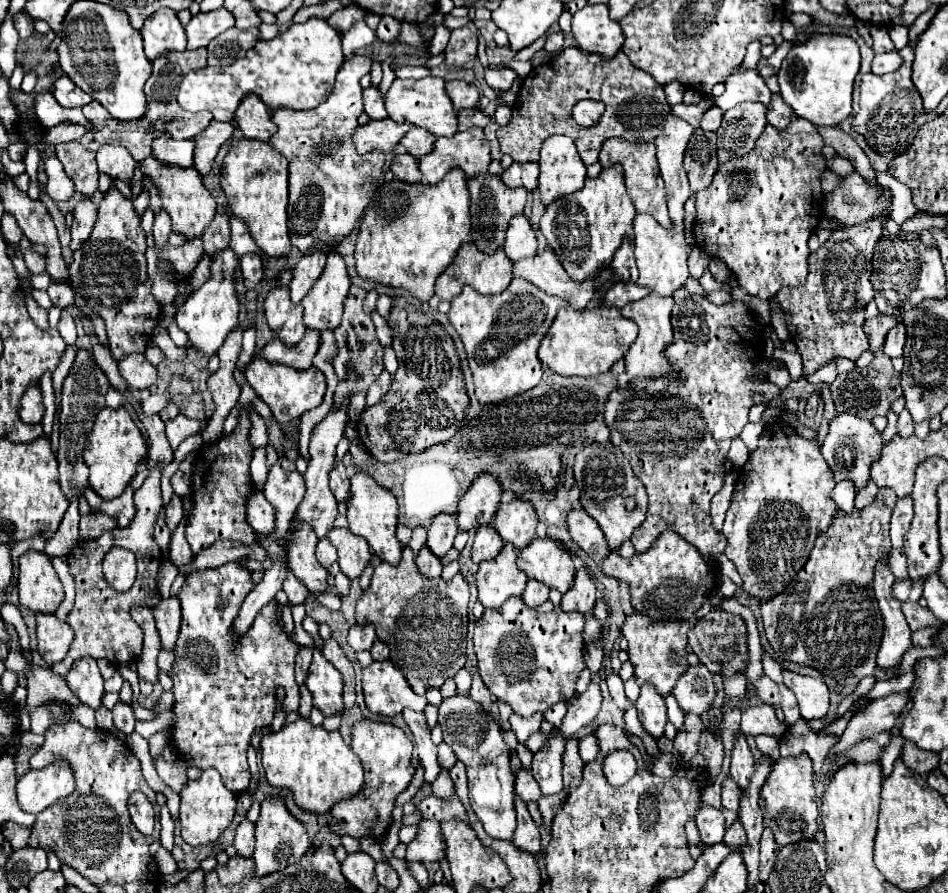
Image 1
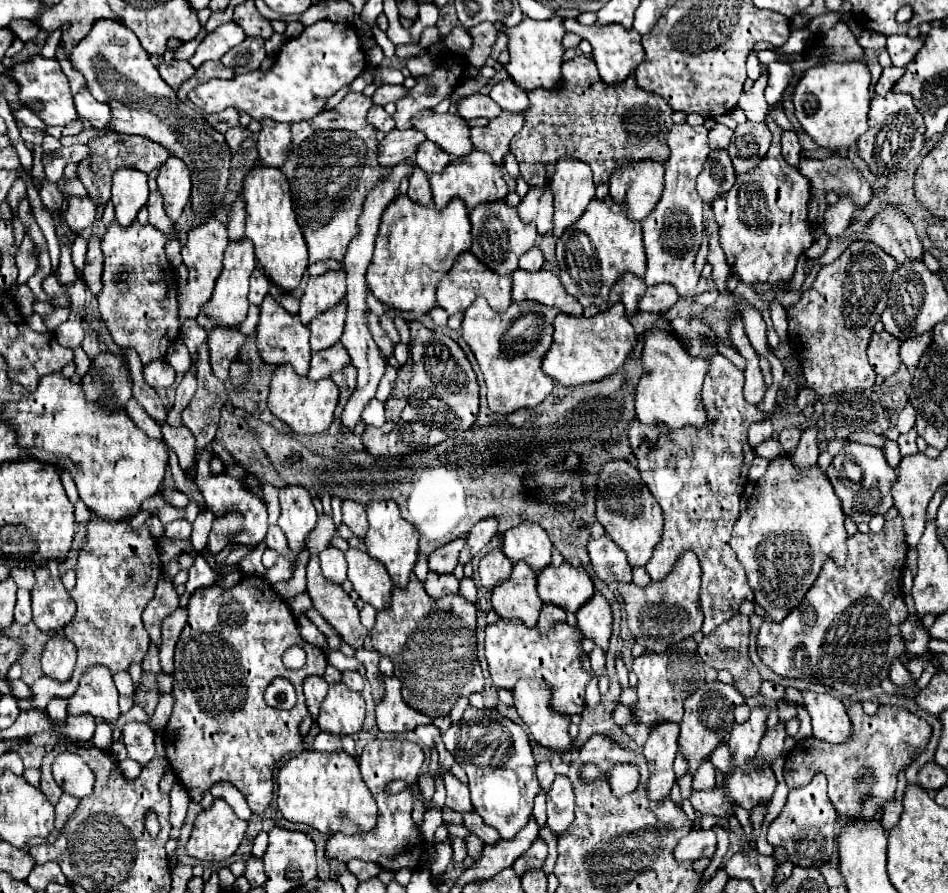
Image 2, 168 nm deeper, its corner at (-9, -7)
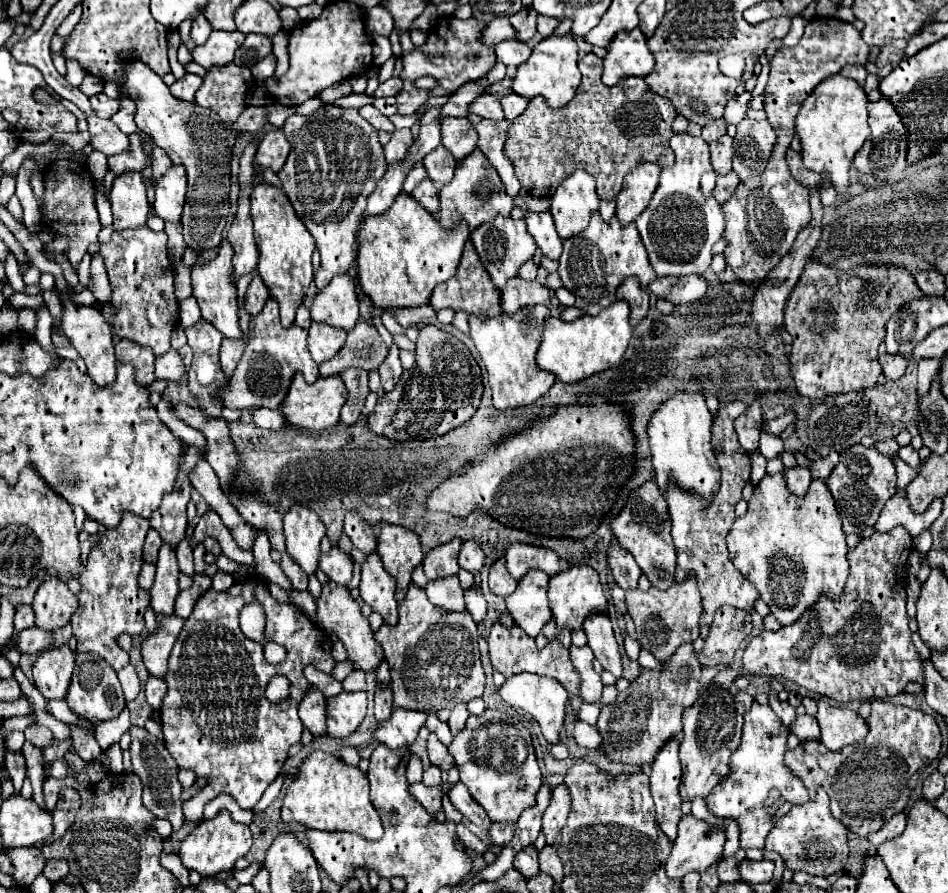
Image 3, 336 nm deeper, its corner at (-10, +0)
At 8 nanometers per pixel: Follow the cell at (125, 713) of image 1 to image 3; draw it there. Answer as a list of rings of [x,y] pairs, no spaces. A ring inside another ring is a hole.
[[[132,727],[132,745],[130,745],[130,753],[132,753],[132,765],[134,765],[134,773],[144,781],[144,793],[142,793],[142,801],[146,805],[146,809],[156,817],[156,819],[168,819],[172,823],[172,829],[178,831],[184,825],[184,815],[182,815],[182,785],[178,781],[178,765],[172,759],[172,755],[162,747],[162,741],[154,735],[150,735],[146,729],[140,727]]]

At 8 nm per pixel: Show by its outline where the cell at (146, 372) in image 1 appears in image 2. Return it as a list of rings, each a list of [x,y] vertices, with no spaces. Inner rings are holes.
[[[155,360],[147,364],[143,368],[143,376],[145,376],[145,382],[155,390],[169,388],[175,382],[175,370],[165,360]]]

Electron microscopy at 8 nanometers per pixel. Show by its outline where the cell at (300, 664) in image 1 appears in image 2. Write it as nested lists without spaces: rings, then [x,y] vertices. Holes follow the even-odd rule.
[[[307,676],[305,678],[305,698],[307,698],[307,708],[313,718],[317,718],[321,702],[327,694],[327,682],[323,676]]]

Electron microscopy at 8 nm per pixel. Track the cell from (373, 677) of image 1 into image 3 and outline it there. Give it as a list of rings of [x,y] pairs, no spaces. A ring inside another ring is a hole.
[[[394,709],[392,717],[388,721],[384,721],[374,731],[374,741],[384,743],[390,749],[410,747],[416,741],[418,731],[424,725],[424,721],[426,721],[424,713],[406,711],[406,709]]]

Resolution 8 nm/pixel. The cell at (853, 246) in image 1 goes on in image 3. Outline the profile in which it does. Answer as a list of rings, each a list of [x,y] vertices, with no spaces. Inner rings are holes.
[[[810,261],[804,267],[804,273],[800,275],[800,281],[794,287],[794,293],[788,299],[788,305],[784,309],[784,329],[792,335],[792,377],[796,381],[796,389],[800,395],[808,399],[824,399],[832,393],[848,393],[854,389],[864,389],[876,385],[878,375],[882,373],[882,367],[878,363],[878,345],[884,341],[884,329],[888,323],[888,317],[896,313],[896,309],[902,309],[914,299],[920,299],[922,293],[908,271],[898,269],[894,265],[860,265],[850,271],[840,271],[834,267],[824,267],[818,261]],[[818,303],[830,303],[834,307],[834,327],[828,329],[824,341],[822,337],[816,337],[812,333],[814,325],[814,307]]]

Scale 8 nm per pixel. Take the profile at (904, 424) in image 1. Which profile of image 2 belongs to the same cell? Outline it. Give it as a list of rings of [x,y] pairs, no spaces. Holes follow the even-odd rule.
[[[915,428],[909,430],[907,434],[901,434],[901,436],[899,436],[897,444],[899,444],[903,456],[909,456],[909,454],[915,454],[915,452],[917,452],[917,444],[915,444],[915,440],[917,440],[917,430],[915,430]]]

